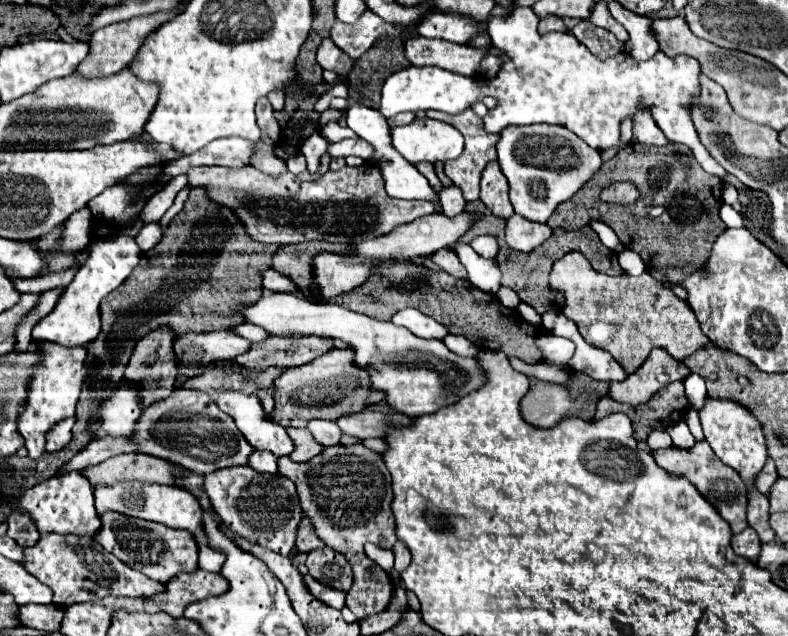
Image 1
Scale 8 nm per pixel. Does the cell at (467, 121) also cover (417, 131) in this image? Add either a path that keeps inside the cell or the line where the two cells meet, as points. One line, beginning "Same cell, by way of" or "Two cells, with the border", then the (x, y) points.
Two cells, with the border (423, 115), (446, 121), (461, 133), (464, 151), (456, 160), (448, 160), (444, 163)

